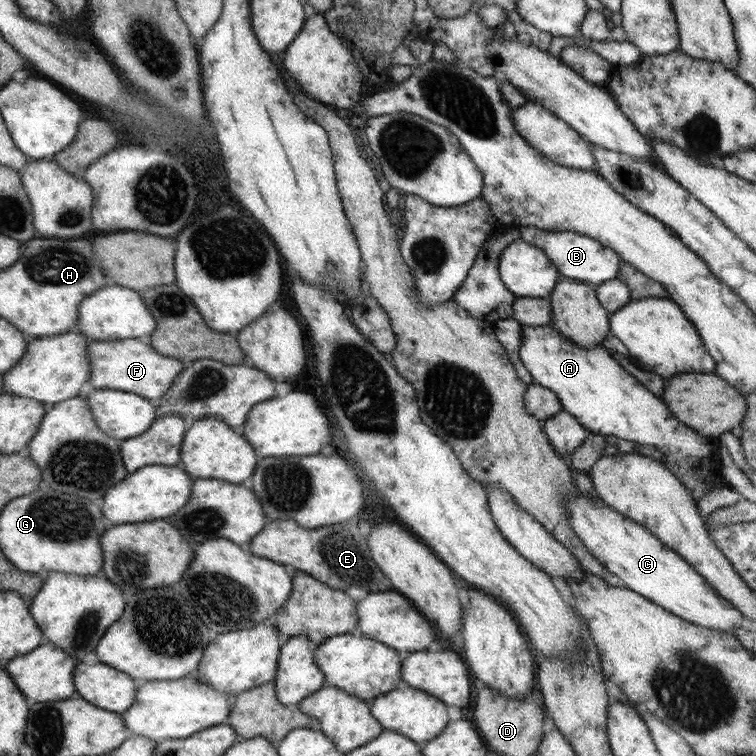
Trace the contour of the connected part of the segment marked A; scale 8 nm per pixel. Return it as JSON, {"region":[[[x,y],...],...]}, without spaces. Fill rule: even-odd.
{"region":[[[524,324],[521,332],[523,341],[519,357],[532,375],[533,382],[552,389],[563,404],[563,411],[575,416],[584,428],[602,436],[632,440],[636,445],[654,446],[658,452],[662,452],[663,463],[690,489],[696,500],[720,487],[716,480],[708,479],[718,470],[708,468],[708,464],[700,464],[716,454],[715,437],[704,436],[682,424],[664,401],[624,370],[602,344],[582,348],[550,324]]]}

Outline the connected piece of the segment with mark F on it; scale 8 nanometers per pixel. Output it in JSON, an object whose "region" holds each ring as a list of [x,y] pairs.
{"region":[[[138,339],[91,341],[87,352],[91,359],[91,378],[87,387],[136,393],[155,403],[172,388],[187,364],[176,357],[164,356],[148,342]]]}

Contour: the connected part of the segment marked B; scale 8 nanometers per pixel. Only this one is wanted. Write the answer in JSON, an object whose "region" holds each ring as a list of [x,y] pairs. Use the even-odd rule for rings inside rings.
{"region":[[[522,225],[518,230],[522,240],[547,253],[562,278],[582,281],[584,284],[597,287],[599,284],[618,278],[621,274],[623,259],[619,253],[615,249],[608,248],[607,245],[600,244],[592,237],[570,231],[549,231],[536,226]]]}

